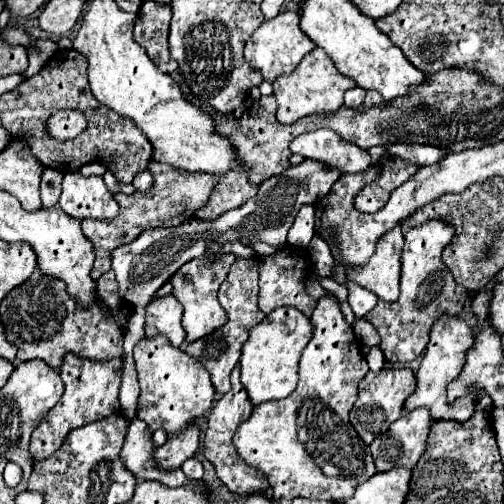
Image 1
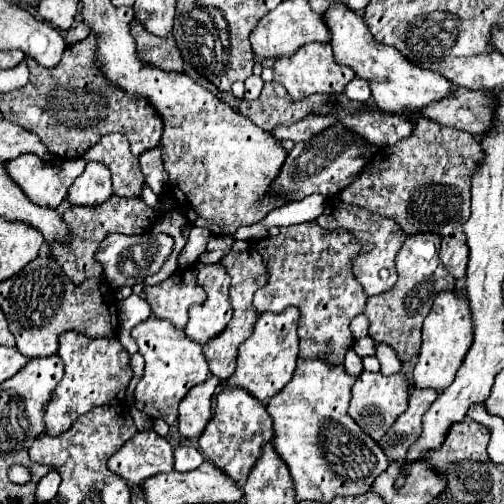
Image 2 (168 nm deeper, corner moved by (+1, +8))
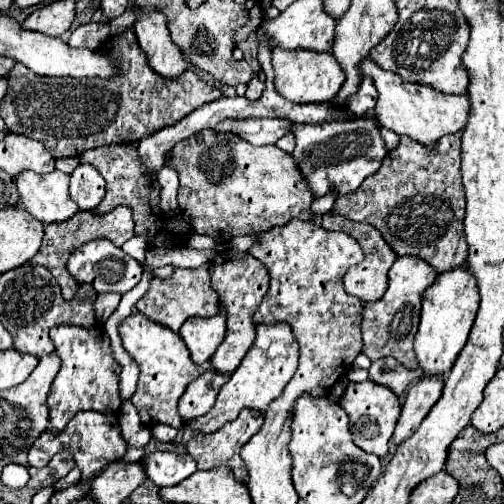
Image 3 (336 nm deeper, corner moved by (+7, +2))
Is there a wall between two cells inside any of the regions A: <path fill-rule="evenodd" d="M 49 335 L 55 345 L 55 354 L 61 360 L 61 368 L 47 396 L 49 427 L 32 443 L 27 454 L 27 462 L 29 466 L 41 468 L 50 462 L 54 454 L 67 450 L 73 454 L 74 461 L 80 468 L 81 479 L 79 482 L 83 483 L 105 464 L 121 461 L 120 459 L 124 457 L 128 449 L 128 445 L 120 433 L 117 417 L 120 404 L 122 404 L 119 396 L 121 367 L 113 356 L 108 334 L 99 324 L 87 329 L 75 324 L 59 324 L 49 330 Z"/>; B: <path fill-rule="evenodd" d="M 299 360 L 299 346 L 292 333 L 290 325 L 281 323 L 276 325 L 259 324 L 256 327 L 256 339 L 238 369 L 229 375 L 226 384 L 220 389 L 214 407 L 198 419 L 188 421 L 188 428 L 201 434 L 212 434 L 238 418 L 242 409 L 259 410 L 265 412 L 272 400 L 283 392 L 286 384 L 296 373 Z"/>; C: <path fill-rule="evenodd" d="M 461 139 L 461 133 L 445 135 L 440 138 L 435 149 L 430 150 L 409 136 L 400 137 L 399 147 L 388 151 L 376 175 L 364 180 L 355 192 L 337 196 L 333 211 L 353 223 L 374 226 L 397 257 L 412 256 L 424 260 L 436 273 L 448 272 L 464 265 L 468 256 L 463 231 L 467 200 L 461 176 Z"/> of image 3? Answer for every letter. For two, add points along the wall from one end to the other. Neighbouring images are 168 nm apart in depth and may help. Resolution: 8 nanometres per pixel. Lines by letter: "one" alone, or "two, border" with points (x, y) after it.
A: two, border (116, 415), (114, 413), (82, 410), (77, 412), (59, 431), (48, 428)
B: one
C: one

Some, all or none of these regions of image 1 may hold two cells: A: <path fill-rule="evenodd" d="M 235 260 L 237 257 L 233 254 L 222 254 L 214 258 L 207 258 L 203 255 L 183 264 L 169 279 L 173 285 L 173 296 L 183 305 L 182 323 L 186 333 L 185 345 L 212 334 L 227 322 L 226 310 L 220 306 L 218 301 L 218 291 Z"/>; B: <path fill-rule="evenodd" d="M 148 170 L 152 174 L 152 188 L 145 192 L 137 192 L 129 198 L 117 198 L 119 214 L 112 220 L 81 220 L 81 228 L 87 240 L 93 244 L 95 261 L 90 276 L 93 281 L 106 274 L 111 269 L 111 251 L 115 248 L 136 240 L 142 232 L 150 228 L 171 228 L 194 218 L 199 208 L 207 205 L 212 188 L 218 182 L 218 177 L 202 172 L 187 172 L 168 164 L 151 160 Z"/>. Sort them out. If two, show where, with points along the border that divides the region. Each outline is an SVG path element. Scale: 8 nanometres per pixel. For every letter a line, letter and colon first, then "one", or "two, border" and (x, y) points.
A: one
B: one

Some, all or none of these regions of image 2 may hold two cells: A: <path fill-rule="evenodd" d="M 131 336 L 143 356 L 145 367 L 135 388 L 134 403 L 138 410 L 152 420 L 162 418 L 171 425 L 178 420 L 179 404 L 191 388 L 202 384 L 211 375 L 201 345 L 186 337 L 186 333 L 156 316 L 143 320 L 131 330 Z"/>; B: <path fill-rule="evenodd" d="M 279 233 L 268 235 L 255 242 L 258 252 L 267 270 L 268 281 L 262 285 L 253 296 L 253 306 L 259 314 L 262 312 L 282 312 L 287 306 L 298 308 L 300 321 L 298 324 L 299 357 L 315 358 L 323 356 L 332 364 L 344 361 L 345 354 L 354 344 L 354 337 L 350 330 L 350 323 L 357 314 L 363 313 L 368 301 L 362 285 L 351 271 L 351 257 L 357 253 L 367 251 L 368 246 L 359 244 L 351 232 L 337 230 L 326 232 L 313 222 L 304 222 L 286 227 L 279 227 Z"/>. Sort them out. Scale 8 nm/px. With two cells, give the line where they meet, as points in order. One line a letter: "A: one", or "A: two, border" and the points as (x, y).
A: one
B: one

